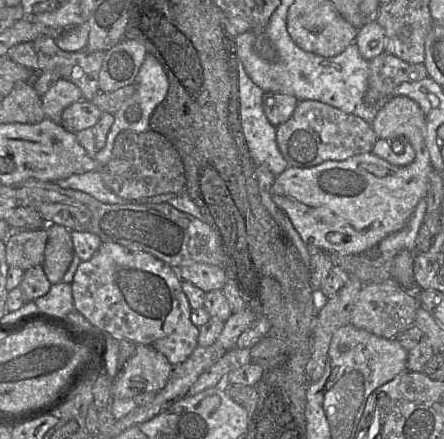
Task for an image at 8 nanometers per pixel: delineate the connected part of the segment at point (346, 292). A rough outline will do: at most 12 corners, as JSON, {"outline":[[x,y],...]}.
{"outline":[[350,277],[319,310],[312,331],[309,383],[324,374],[333,334],[351,324],[363,285]]}

